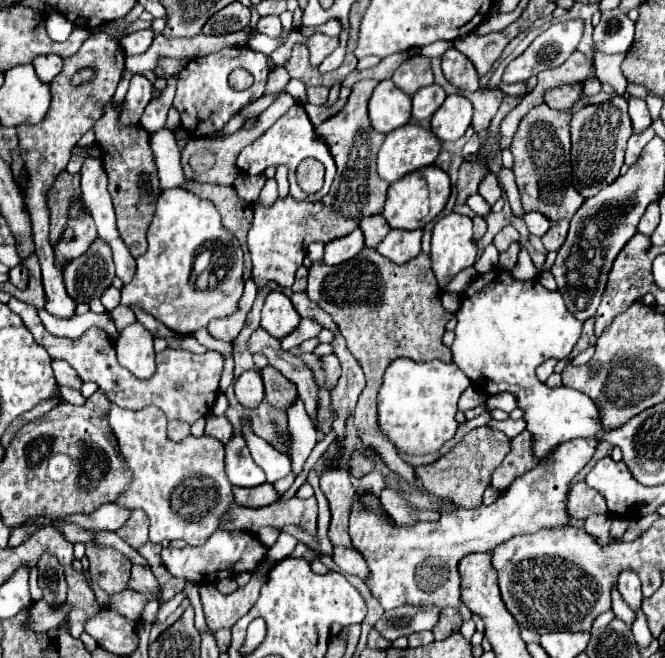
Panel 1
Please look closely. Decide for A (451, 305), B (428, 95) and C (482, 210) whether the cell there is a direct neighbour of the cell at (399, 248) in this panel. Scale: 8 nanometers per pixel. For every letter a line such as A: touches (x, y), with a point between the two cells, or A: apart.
A: apart
B: apart
C: apart

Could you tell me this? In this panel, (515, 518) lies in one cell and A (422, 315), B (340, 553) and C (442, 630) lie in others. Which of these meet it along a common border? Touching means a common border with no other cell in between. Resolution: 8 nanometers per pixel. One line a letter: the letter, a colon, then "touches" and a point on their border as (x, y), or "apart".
A: touches (448, 512)
B: touches (364, 560)
C: touches (456, 610)

